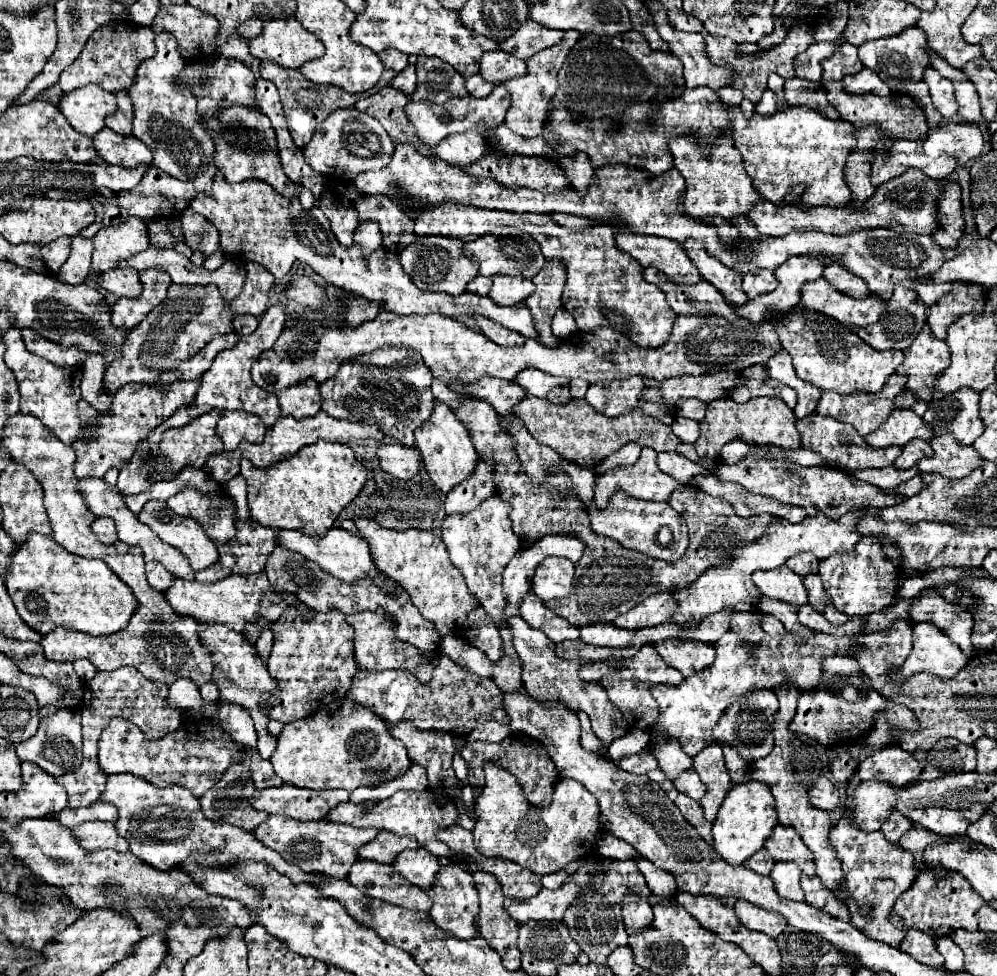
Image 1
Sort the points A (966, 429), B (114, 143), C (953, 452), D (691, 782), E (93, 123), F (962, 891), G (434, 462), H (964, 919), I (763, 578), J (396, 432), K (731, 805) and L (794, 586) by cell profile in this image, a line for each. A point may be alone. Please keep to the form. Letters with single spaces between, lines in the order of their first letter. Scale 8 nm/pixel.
A
B
C
D
E
F H
G
I L
J
K

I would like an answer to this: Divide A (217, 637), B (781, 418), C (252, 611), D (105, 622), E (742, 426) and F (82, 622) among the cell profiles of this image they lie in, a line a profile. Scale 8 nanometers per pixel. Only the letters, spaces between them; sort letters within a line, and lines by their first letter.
A
B E
C
D F

